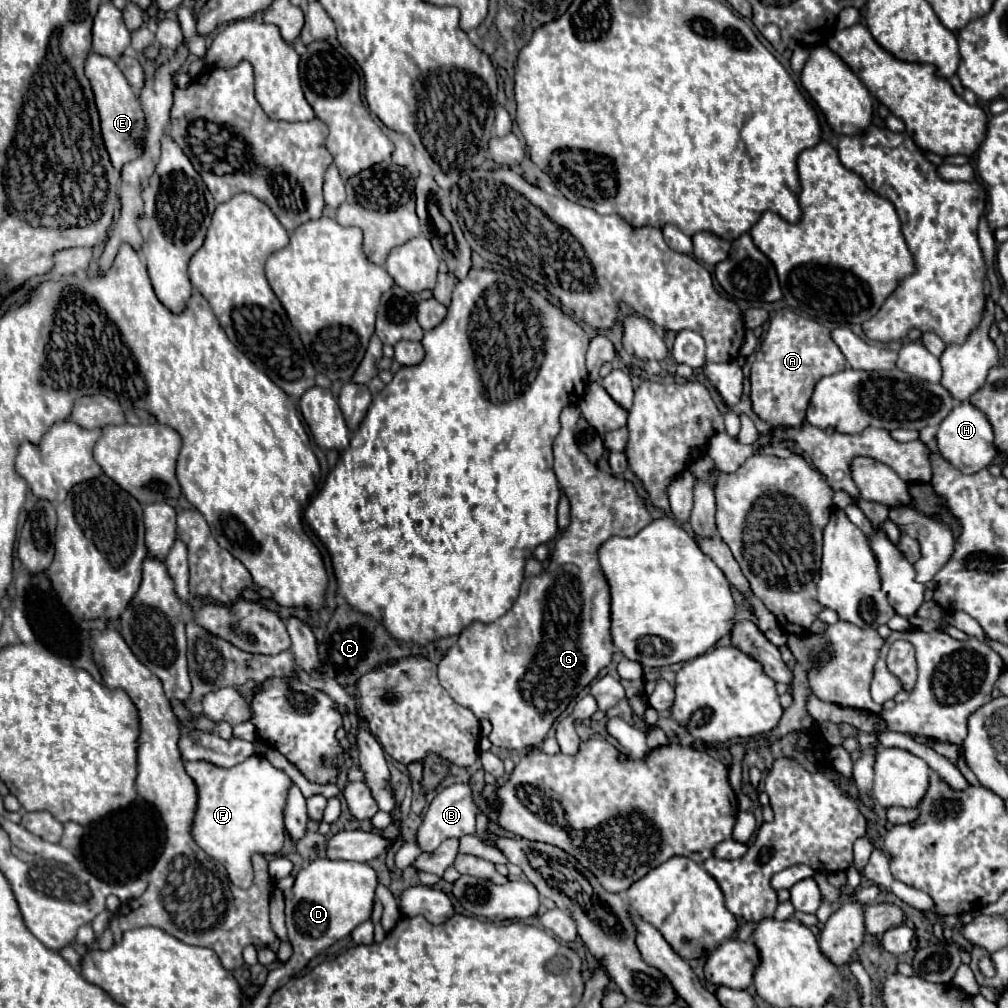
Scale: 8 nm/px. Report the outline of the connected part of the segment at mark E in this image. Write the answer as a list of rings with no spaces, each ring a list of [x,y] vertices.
[[[91,52],[85,60],[85,76],[89,78],[93,94],[95,94],[95,104],[97,104],[99,116],[101,116],[101,134],[103,134],[105,148],[111,156],[113,166],[117,170],[121,170],[121,166],[125,162],[129,162],[141,154],[139,142],[145,132],[145,124],[143,124],[143,112],[141,112],[139,100],[137,100],[135,92],[131,90],[129,82],[125,80],[123,72],[107,56]]]

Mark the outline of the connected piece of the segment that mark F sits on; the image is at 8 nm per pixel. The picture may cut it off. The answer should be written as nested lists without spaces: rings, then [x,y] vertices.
[[[259,754],[233,768],[219,768],[209,762],[185,762],[185,772],[195,780],[199,792],[199,804],[191,826],[195,844],[225,866],[229,880],[237,888],[249,888],[253,882],[251,856],[277,856],[283,848],[283,806],[291,778],[283,770],[273,768]]]

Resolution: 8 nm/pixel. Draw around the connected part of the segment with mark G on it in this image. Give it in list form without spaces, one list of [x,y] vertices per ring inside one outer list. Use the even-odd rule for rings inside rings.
[[[567,406],[567,408],[563,408],[563,412],[561,412],[561,430],[559,430],[559,434],[557,434],[557,438],[555,438],[555,442],[553,442],[555,474],[557,474],[557,480],[559,480],[561,488],[565,490],[565,494],[567,494],[567,498],[569,498],[569,504],[571,504],[571,524],[561,532],[561,536],[559,536],[559,540],[557,540],[557,544],[555,544],[555,550],[553,550],[553,554],[551,554],[551,558],[549,558],[549,566],[547,566],[545,572],[541,572],[539,576],[531,576],[531,578],[525,578],[525,580],[523,580],[521,594],[519,594],[519,598],[515,600],[513,608],[511,608],[505,616],[501,616],[499,620],[495,620],[493,624],[475,622],[475,624],[471,624],[469,628],[465,628],[465,630],[459,634],[457,644],[451,646],[451,648],[447,650],[447,654],[443,656],[443,660],[439,662],[439,672],[437,672],[437,674],[439,674],[441,686],[449,692],[449,696],[451,696],[457,704],[469,708],[479,720],[483,720],[483,718],[491,720],[493,730],[491,730],[491,734],[489,734],[489,740],[491,740],[495,746],[509,748],[509,750],[537,748],[537,746],[545,740],[547,732],[551,730],[551,726],[553,726],[553,722],[559,718],[559,714],[569,706],[569,702],[599,674],[601,668],[605,668],[605,666],[611,662],[613,652],[615,652],[615,646],[613,646],[611,634],[609,634],[609,624],[611,624],[611,622],[609,622],[609,588],[607,588],[607,582],[605,582],[603,572],[601,572],[599,562],[597,562],[597,548],[599,548],[607,538],[611,538],[611,536],[615,536],[615,534],[617,534],[617,536],[635,536],[641,528],[645,528],[645,526],[651,522],[651,514],[649,514],[649,510],[645,508],[643,500],[637,496],[633,484],[631,484],[631,482],[625,482],[625,480],[617,480],[615,476],[611,476],[611,474],[607,474],[607,472],[601,472],[601,470],[599,470],[595,464],[591,464],[591,462],[587,460],[587,456],[577,448],[575,438],[573,438],[573,432],[575,432],[575,424],[577,424],[579,416],[581,416],[581,412],[579,412],[577,406]],[[545,608],[553,608],[553,622],[551,622],[551,620],[545,622]],[[533,702],[545,704],[545,710],[539,712],[539,708],[537,708]]]

